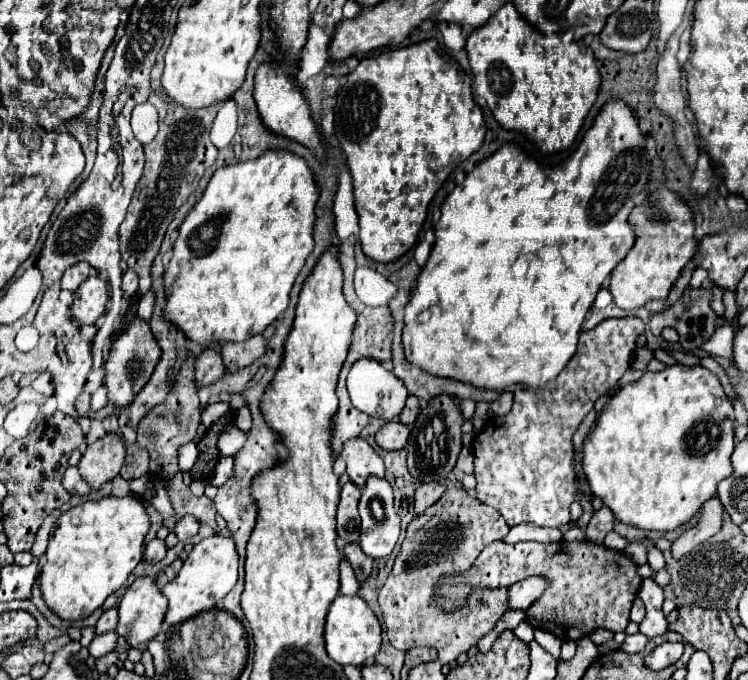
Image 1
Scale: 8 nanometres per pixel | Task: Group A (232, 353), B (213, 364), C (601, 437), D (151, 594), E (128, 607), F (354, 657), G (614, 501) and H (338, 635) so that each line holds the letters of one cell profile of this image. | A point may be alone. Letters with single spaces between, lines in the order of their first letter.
A
B
C G
D E
F H

